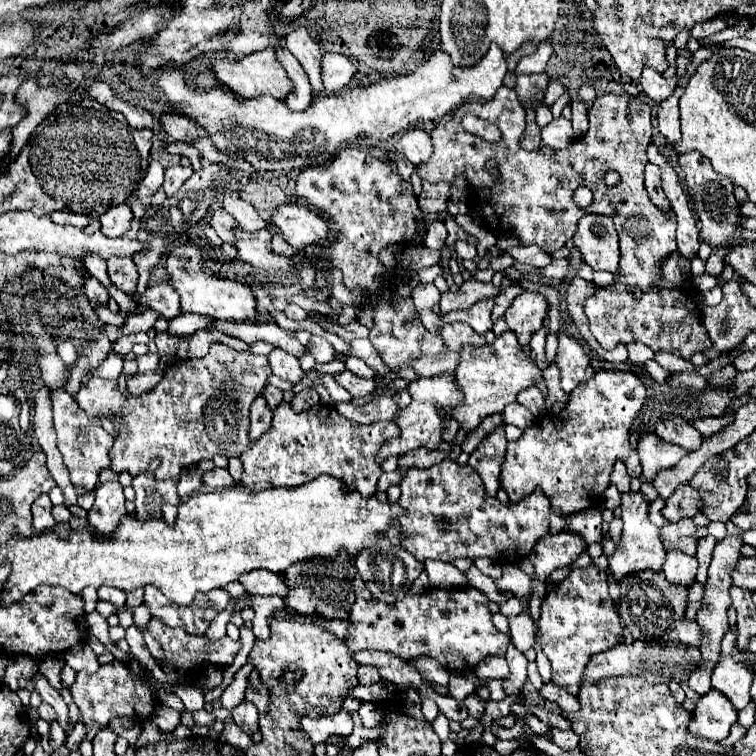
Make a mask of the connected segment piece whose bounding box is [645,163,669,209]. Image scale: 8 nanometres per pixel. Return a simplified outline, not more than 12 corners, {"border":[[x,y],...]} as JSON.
{"border":[[645,165],[645,188],[651,201],[667,209],[659,167]]}

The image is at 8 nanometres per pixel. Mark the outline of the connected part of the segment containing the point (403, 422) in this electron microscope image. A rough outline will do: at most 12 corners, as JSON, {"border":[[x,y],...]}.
{"border":[[449,371],[411,381],[413,401],[393,421],[401,435],[379,449],[379,465],[441,443],[439,407],[463,403]]}

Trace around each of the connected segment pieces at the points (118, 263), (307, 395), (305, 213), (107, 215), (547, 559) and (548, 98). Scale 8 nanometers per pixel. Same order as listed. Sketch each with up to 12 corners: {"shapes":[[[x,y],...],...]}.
{"shapes":[[[107,259],[111,283],[127,295],[135,293],[137,267],[133,259]],[[315,389],[297,393],[291,401],[295,411],[319,403]],[[283,205],[275,229],[293,245],[323,245],[329,223],[303,205]],[[121,203],[101,215],[101,231],[121,237],[131,229],[129,205]],[[547,533],[529,555],[535,581],[587,553],[579,533]],[[559,81],[549,83],[545,105],[553,105],[567,87]]]}

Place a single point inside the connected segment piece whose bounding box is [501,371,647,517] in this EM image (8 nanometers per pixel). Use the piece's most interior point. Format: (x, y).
(571, 455)

